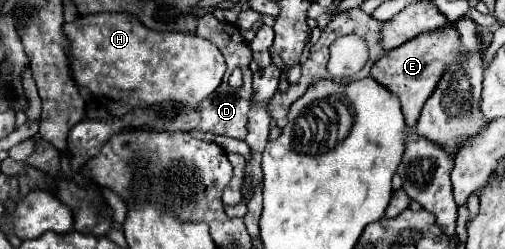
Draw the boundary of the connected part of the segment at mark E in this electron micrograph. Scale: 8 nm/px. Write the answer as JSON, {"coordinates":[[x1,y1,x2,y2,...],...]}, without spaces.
{"coordinates":[[447,23,441,29,435,31,425,31,417,37,413,37,411,41,387,51,371,69,371,77,375,77,381,85,385,85,387,89,395,91,395,95,401,99,403,105,403,113,407,115,407,125,415,127,421,109,425,105,425,101,433,95,433,91,437,89,443,73,451,67,451,63,463,61,465,57,469,57,463,47,461,47,461,37,459,31,455,27,455,23]]}

